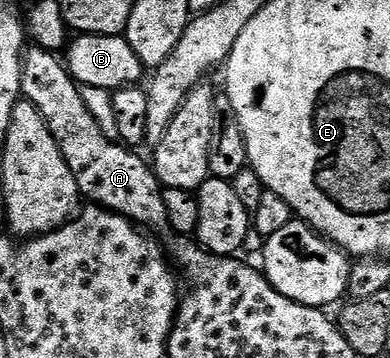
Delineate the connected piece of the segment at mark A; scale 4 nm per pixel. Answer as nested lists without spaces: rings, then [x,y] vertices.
[[[35,45],[29,46],[24,52],[24,64],[22,65],[22,85],[20,86],[21,96],[27,102],[42,113],[42,121],[54,133],[54,141],[58,141],[58,149],[70,165],[70,173],[74,173],[74,181],[78,181],[78,189],[81,196],[89,204],[105,207],[107,211],[117,211],[122,217],[126,217],[134,224],[144,229],[151,229],[153,232],[165,230],[168,227],[166,217],[166,205],[162,194],[162,184],[156,178],[153,168],[148,167],[139,159],[135,150],[129,149],[116,139],[108,139],[90,111],[86,109],[86,101],[82,101],[82,93],[75,79],[63,62],[58,60],[57,52],[47,51]]]

